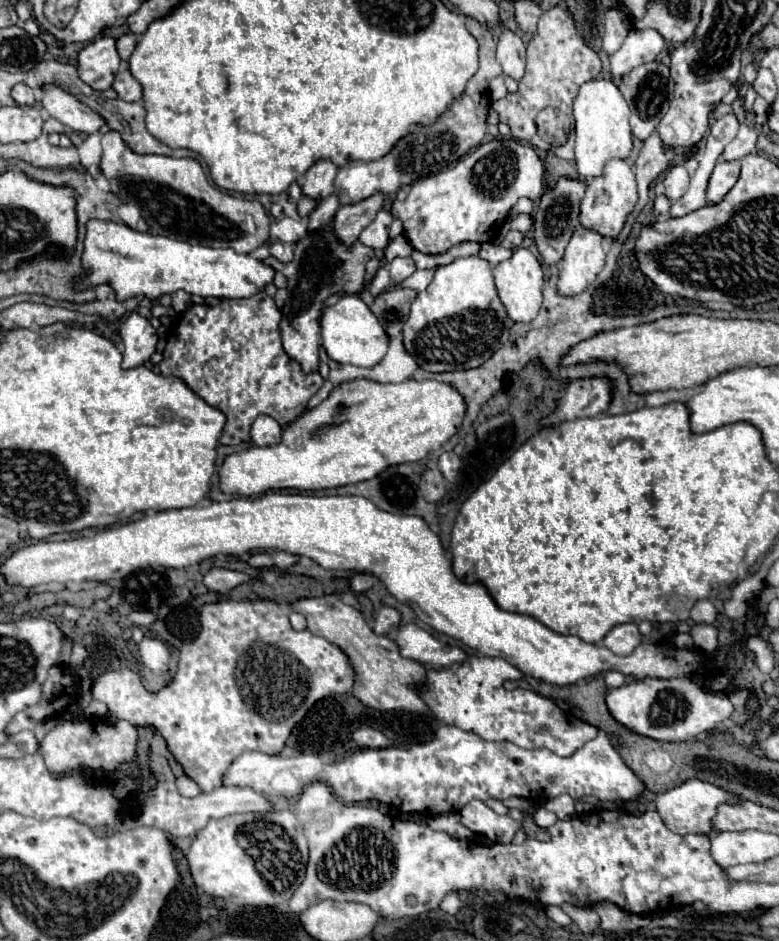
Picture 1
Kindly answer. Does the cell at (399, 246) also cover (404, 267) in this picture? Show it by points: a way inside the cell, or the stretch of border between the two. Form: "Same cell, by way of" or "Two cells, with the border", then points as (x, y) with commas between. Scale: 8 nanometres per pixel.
Two cells, with the border (385, 264), (392, 262), (395, 258), (398, 257), (410, 257)

